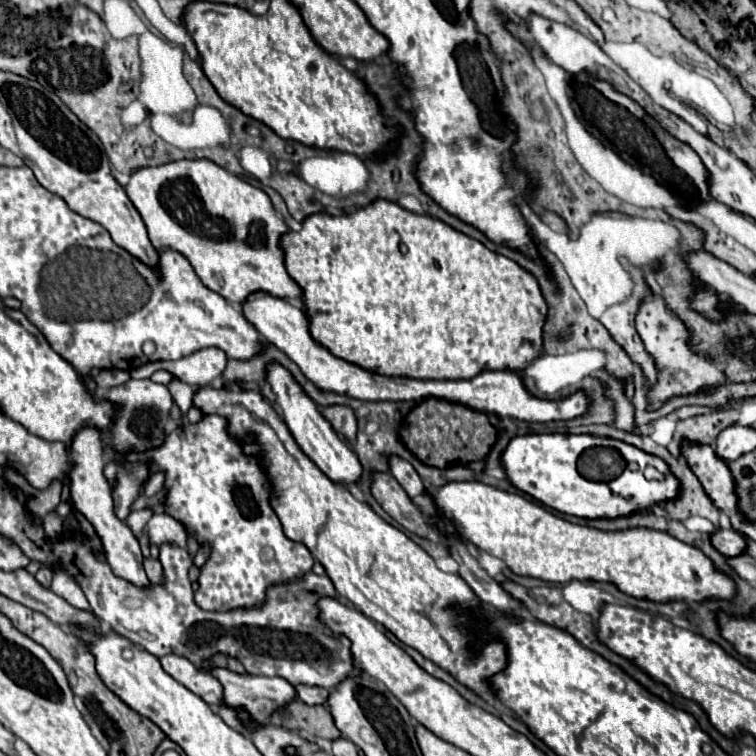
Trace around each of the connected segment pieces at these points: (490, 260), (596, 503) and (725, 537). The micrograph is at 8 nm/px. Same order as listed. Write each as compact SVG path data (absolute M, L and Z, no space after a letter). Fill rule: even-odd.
M375 199L367 207L361 207L345 215L329 215L329 213L307 215L307 219L303 219L301 231L299 233L287 231L285 235L281 235L279 245L285 255L285 267L289 277L301 289L301 301L305 307L305 315L309 319L311 337L319 345L329 349L335 357L355 363L371 373L389 375L389 377L411 377L411 379L471 379L479 371L487 371L487 369L493 369L493 371L523 369L527 367L527 363L531 363L535 357L541 355L541 329L547 315L547 305L535 277L523 271L515 261L507 259L505 255L489 251L483 243L455 231L453 227L449 227L439 219L409 213L407 209L387 199Z
M573 433L517 435L509 441L505 451L501 453L501 465L507 473L509 483L515 485L519 491L531 495L533 499L541 501L543 505L555 511L575 515L575 517L585 517L585 519L599 519L599 517L613 519L635 511L645 511L651 505L673 499L679 493L679 481L671 475L663 459L649 455L623 441L593 437L593 435L573 435ZM593 447L615 449L625 463L623 473L611 481L585 479L577 469L577 461L583 451ZM647 465L653 465L659 473L663 473L663 481L647 481L643 475Z
M715 529L715 533L711 533L711 545L723 553L725 557L735 557L739 553L743 553L745 549L745 539L733 531L733 529Z

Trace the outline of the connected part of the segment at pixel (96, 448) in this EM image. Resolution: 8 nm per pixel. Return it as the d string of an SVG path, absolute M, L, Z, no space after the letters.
M85 427L81 429L75 437L73 437L73 445L71 445L71 455L69 455L75 463L75 467L71 469L71 497L75 501L75 507L91 521L91 525L95 527L101 543L103 543L103 551L107 557L107 563L111 567L111 571L129 581L135 587L149 587L149 579L143 571L143 555L141 555L141 547L139 541L135 539L135 535L131 533L131 529L125 525L125 521L119 521L113 513L113 499L111 499L111 489L109 483L103 475L103 443L101 443L101 433L97 429Z

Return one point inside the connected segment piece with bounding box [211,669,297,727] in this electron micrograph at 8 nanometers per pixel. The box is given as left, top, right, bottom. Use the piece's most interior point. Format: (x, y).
(260, 696)

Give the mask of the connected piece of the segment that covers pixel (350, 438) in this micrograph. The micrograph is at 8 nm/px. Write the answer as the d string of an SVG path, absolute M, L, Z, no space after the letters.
M335 405L335 407L323 407L321 409L321 415L329 421L329 425L333 427L333 431L337 435L341 435L347 443L355 443L355 433L357 433L357 421L355 421L355 415L349 407L341 407L341 405Z

